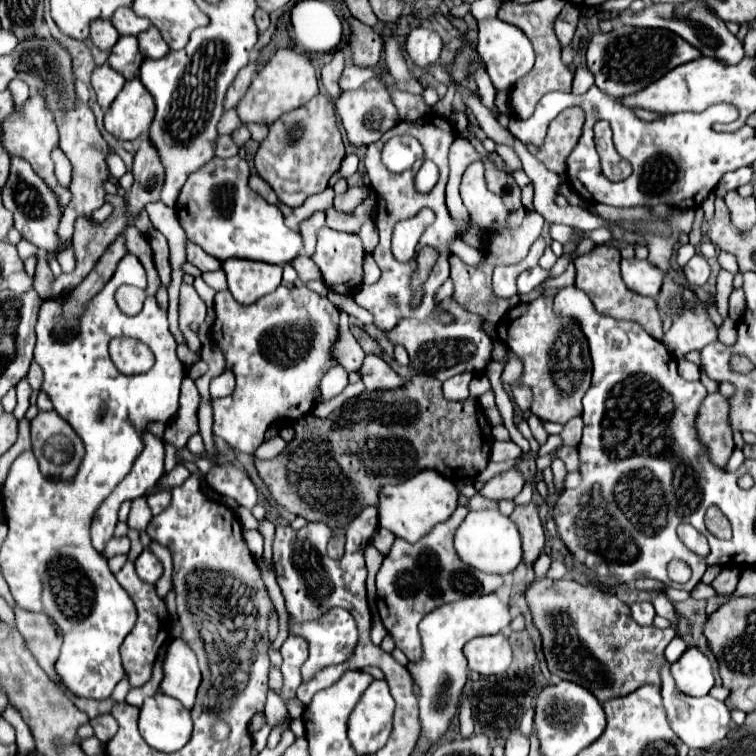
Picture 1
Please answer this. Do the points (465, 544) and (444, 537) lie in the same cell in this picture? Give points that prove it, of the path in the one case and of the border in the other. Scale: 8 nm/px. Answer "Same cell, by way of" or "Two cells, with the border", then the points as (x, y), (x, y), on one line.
Two cells, with the border (471, 511), (464, 521), (460, 523), (458, 529), (456, 529), (456, 534), (454, 535), (456, 553), (470, 567), (484, 573), (502, 576)

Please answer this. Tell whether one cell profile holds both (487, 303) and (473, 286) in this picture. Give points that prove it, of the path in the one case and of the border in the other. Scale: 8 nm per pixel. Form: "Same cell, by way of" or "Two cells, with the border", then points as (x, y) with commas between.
Same cell, by way of (480, 295)

